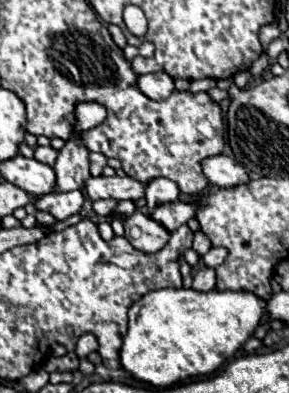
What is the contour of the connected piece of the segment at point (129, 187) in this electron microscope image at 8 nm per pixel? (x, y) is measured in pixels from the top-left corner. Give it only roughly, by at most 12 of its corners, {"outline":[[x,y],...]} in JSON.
{"outline":[[130,176],[88,178],[90,200],[138,200],[146,184]]}

